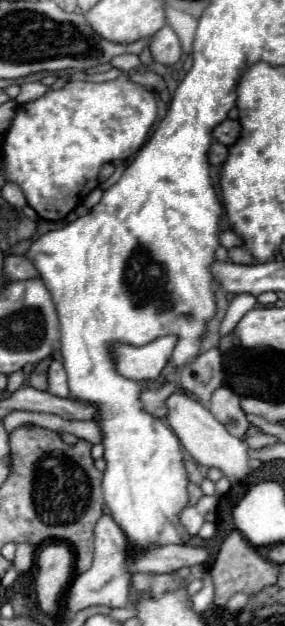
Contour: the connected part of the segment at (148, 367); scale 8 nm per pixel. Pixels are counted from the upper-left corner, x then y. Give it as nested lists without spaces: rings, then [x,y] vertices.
[[[166,335],[144,347],[114,345],[112,355],[116,359],[116,369],[120,375],[134,381],[154,381],[168,363],[174,345],[176,337]]]

